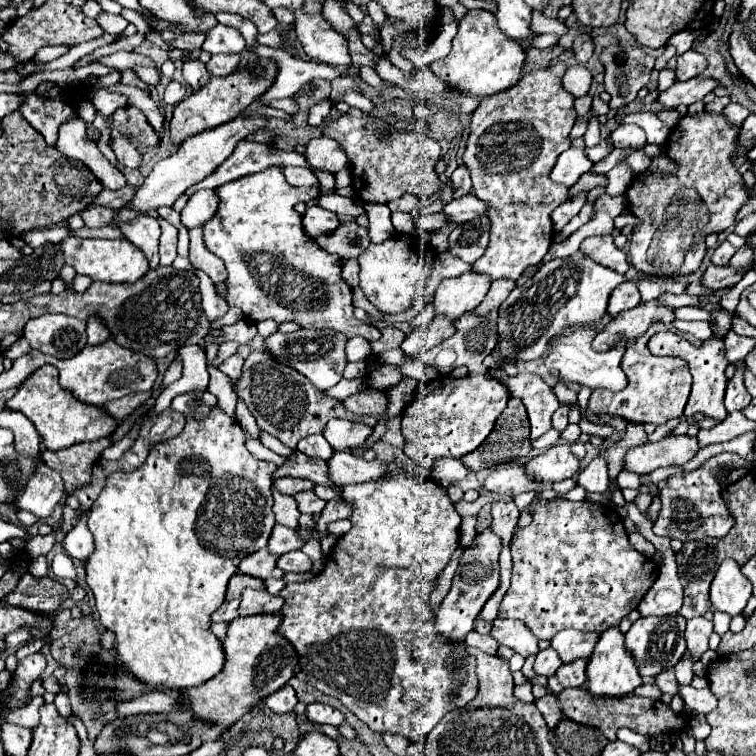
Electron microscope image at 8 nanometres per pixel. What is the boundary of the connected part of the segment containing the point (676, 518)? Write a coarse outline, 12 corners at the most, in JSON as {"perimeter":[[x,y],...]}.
{"perimeter":[[736,453],[668,477],[654,533],[696,541],[734,525],[720,475]]}

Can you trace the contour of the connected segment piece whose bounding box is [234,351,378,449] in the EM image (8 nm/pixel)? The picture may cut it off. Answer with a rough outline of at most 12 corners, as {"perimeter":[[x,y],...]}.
{"perimeter":[[254,351],[234,383],[258,427],[286,447],[334,417],[368,427],[298,371]]}

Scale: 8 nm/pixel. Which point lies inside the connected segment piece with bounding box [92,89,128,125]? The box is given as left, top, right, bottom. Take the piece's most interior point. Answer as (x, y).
(106, 102)

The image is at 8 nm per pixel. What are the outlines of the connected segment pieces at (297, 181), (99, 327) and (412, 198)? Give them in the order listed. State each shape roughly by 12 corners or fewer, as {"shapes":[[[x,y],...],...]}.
{"shapes":[[[282,167],[292,185],[320,189],[314,173],[302,167]],[[88,321],[88,345],[100,345],[110,339],[104,323]],[[406,193],[390,201],[390,211],[422,209],[420,197]]]}

